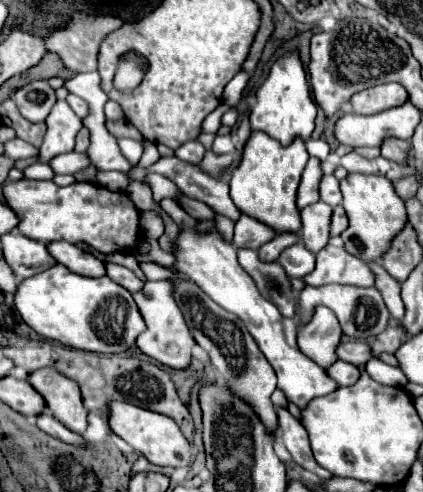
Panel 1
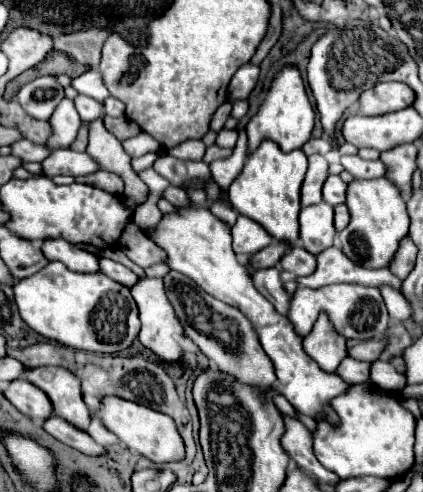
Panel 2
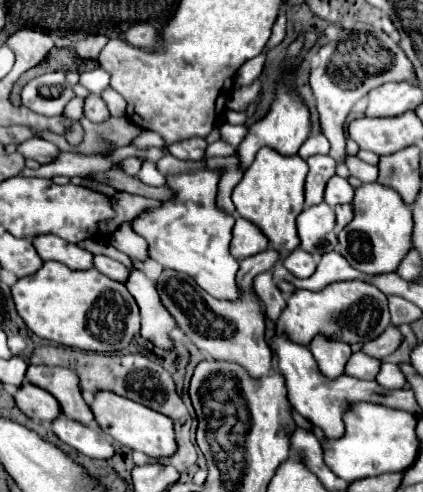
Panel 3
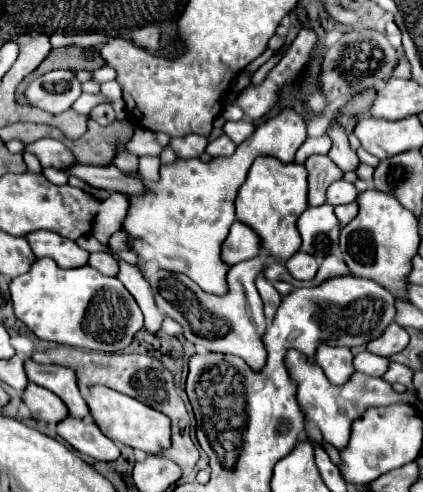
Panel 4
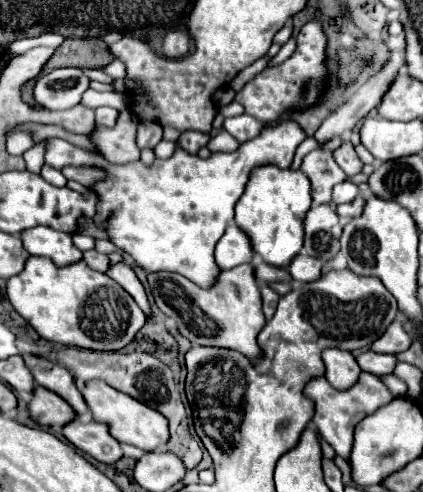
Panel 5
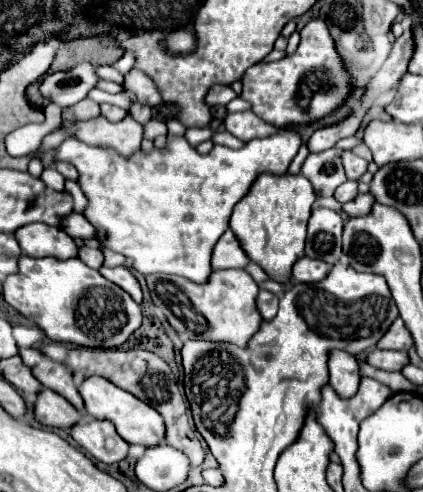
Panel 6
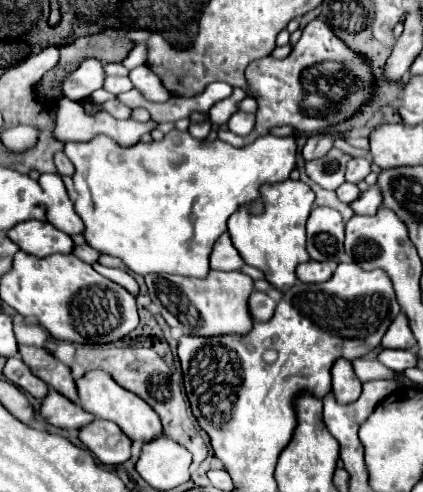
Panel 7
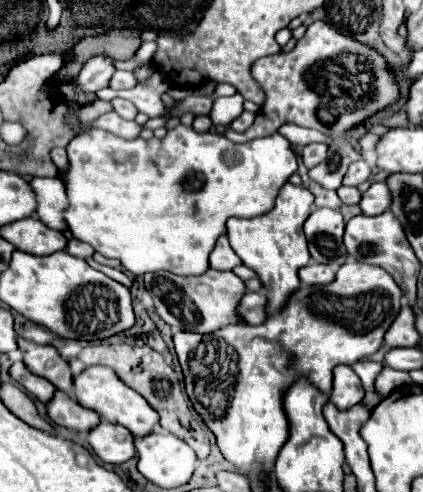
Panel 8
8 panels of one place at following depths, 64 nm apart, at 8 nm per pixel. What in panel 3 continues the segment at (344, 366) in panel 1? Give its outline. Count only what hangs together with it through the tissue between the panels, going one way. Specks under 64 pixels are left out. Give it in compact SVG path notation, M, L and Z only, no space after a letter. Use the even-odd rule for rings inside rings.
M356 352L356 354L352 354L352 358L346 364L346 374L362 378L362 380L374 380L380 372L380 366L382 366L380 360L372 358L364 352Z

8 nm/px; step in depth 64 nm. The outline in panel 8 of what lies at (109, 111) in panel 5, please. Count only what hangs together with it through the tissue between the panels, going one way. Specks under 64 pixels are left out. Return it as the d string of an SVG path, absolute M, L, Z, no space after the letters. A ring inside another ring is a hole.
M122 98L112 100L112 106L114 106L114 110L116 110L122 118L126 118L126 120L134 120L136 114L138 114L138 108L136 108L132 102L122 100Z

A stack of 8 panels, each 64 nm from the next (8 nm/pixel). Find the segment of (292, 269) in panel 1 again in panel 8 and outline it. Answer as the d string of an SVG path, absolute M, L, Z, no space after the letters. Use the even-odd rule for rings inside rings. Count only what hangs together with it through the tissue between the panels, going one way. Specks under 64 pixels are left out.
M310 264L300 270L300 280L302 280L302 284L308 284L308 286L330 284L334 280L334 272L326 264Z

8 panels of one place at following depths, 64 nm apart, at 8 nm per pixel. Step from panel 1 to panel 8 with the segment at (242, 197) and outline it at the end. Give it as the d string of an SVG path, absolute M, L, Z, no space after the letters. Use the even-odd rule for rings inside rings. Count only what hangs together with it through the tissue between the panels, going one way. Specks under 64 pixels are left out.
M286 182L276 198L276 206L268 214L262 214L250 220L230 218L226 224L228 240L232 248L240 256L242 264L252 268L258 274L266 290L264 294L268 296L268 316L282 310L282 306L288 302L292 292L300 288L298 270L310 264L310 252L306 246L302 224L306 216L312 212L312 202L314 202L314 196L310 190L306 190L304 186L294 186Z

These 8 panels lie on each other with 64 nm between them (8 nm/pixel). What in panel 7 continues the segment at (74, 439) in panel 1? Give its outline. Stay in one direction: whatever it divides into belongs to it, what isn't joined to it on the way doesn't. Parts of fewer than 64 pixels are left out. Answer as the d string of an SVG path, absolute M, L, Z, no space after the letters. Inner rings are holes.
M94 420L80 428L80 440L102 464L122 464L130 458L130 438L124 436L118 424L108 420Z

